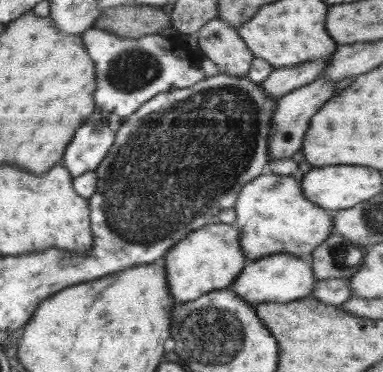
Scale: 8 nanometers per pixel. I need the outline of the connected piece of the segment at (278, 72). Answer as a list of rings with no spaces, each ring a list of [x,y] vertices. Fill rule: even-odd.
[[[332,54],[322,59],[312,59],[295,67],[280,67],[274,69],[271,74],[264,80],[260,87],[264,89],[266,97],[278,100],[280,97],[296,90],[301,86],[306,86],[317,80],[328,66]]]

